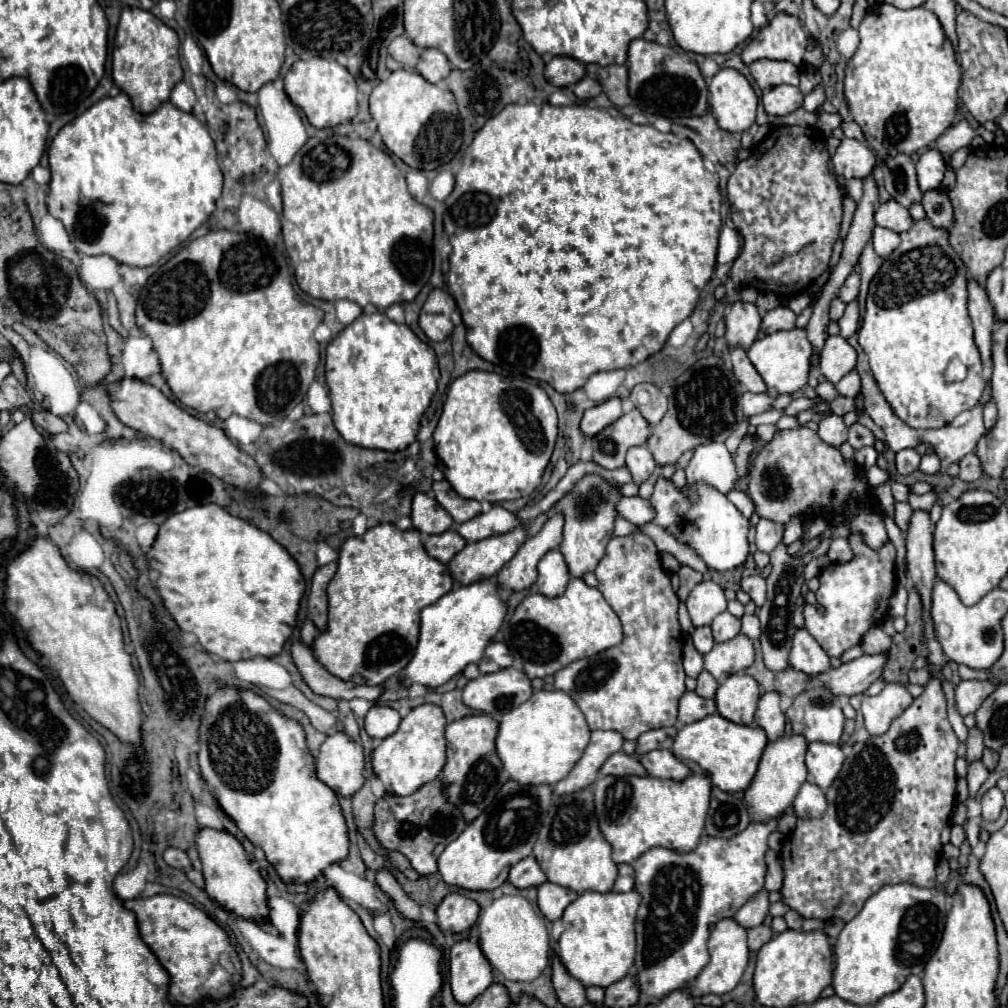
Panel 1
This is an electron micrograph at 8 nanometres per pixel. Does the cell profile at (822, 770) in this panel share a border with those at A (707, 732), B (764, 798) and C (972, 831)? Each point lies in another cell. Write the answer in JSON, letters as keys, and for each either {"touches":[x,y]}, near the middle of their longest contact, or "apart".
{"A":"apart","B":{"touches":[805,763]},"C":"apart"}

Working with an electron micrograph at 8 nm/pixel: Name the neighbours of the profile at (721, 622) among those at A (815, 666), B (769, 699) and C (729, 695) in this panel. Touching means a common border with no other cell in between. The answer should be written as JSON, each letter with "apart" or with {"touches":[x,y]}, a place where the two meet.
{"A":"apart","B":"apart","C":"apart"}

